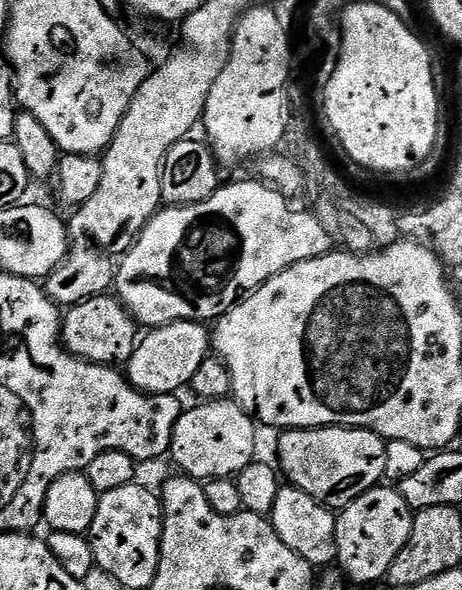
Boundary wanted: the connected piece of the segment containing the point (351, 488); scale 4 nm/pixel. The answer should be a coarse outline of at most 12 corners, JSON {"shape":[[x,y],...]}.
{"shape":[[327,425],[279,437],[281,476],[331,511],[385,478],[387,440]]}

